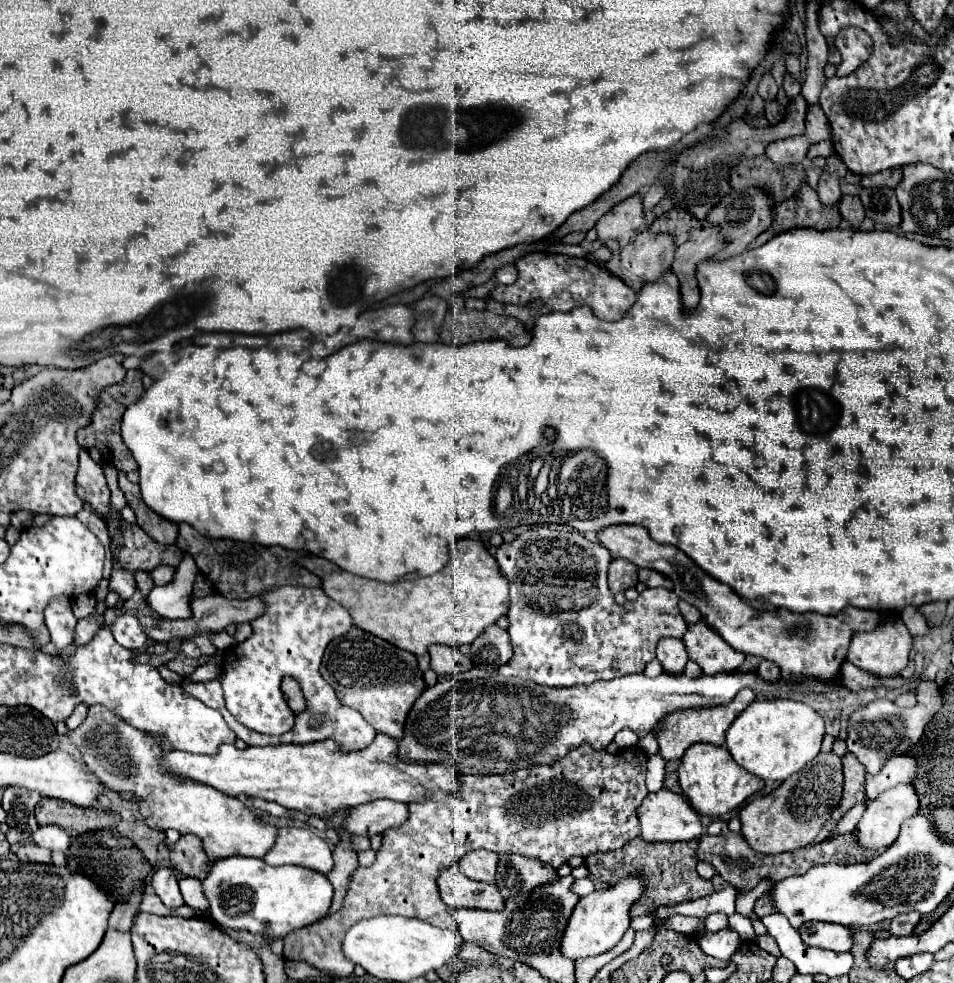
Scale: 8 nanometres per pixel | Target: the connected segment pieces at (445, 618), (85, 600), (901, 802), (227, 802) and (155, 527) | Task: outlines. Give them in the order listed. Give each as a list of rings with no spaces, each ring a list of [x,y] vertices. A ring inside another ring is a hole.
[[[463,538],[451,544],[451,556],[447,566],[427,578],[415,578],[415,580],[403,580],[393,584],[383,584],[375,580],[367,580],[349,572],[343,572],[339,566],[333,566],[329,560],[319,556],[303,556],[299,560],[303,568],[317,574],[321,578],[321,586],[329,598],[339,602],[353,618],[355,626],[361,630],[367,630],[369,634],[375,634],[415,656],[425,654],[431,644],[449,644],[449,646],[461,646],[471,644],[487,626],[497,622],[499,616],[503,616],[509,608],[509,586],[507,580],[499,574],[499,566],[495,558],[483,548],[479,540]]]
[[[83,594],[83,596],[77,596],[73,598],[71,602],[71,608],[73,608],[73,614],[77,620],[83,620],[83,618],[91,618],[97,614],[97,600],[93,594]]]
[[[899,784],[875,798],[859,820],[859,842],[865,848],[881,850],[895,842],[903,820],[915,816],[919,796],[913,784]]]
[[[99,704],[91,706],[87,718],[67,736],[79,748],[87,768],[109,790],[137,796],[139,812],[151,830],[173,828],[181,834],[199,836],[211,862],[237,854],[261,858],[275,844],[275,826],[255,818],[251,808],[247,808],[239,798],[223,796],[223,792],[207,788],[207,784],[167,772],[167,768],[159,764],[163,756],[159,742],[151,734],[145,734],[115,716],[109,708]]]
[[[119,472],[119,486],[125,492],[127,504],[133,508],[135,516],[137,516],[137,524],[159,544],[175,544],[177,540],[177,524],[155,514],[143,500],[141,500],[141,492],[139,486],[129,482],[127,476],[123,472]]]

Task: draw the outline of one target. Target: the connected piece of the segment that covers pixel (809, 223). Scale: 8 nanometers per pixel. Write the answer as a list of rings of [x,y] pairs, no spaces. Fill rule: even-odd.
[[[801,184],[801,190],[793,198],[775,206],[775,220],[771,228],[767,228],[767,232],[761,232],[751,242],[751,248],[757,248],[769,242],[773,236],[791,228],[825,230],[825,228],[837,228],[839,222],[841,222],[839,208],[835,204],[823,204],[811,186]]]

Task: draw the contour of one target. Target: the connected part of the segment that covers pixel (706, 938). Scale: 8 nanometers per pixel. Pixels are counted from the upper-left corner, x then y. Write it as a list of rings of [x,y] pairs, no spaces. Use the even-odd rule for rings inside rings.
[[[725,928],[719,932],[703,932],[699,936],[699,946],[705,954],[727,962],[741,946],[741,936],[733,928]]]

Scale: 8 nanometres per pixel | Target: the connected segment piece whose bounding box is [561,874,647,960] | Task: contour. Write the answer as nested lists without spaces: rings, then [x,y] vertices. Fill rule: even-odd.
[[[631,874],[621,878],[615,886],[609,886],[605,890],[595,890],[579,900],[579,904],[573,910],[573,916],[567,924],[567,930],[563,934],[561,952],[567,958],[585,958],[585,956],[597,956],[607,950],[611,950],[627,932],[631,926],[631,908],[635,902],[639,902],[645,896],[647,884],[643,880],[643,874]]]

